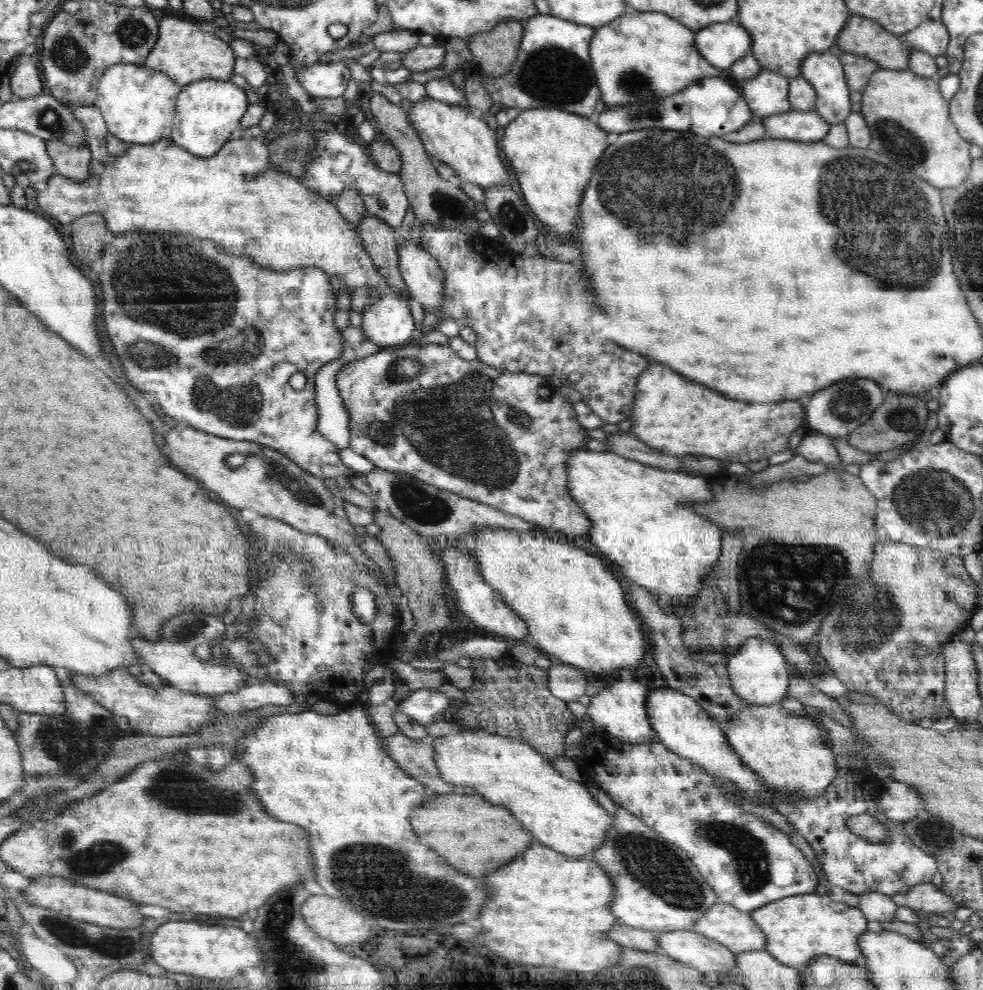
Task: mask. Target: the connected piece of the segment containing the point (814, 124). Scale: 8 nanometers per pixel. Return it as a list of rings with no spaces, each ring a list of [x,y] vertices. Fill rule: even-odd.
[[[816,111],[775,114],[763,117],[762,124],[766,129],[765,139],[787,139],[804,143],[821,141],[830,130],[829,122]]]

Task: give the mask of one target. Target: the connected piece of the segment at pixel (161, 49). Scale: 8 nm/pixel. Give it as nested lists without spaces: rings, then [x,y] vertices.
[[[167,16],[159,20],[158,40],[142,66],[166,74],[184,88],[204,79],[230,81],[235,71],[236,57],[230,44],[202,31],[194,22]]]

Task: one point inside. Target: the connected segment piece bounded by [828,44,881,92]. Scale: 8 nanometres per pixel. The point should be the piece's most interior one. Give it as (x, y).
(858, 69)

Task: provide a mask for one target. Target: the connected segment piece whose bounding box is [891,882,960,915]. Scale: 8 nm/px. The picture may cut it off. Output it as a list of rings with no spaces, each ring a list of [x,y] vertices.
[[[933,883],[916,885],[908,894],[896,894],[891,898],[898,907],[908,907],[925,915],[933,912],[952,914],[960,906]]]

